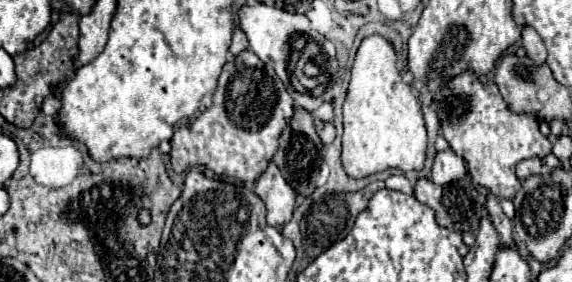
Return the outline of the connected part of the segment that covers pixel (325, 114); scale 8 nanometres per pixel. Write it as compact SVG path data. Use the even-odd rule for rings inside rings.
M322 103L322 105L314 111L314 119L318 121L318 125L324 125L324 123L332 121L332 103Z

